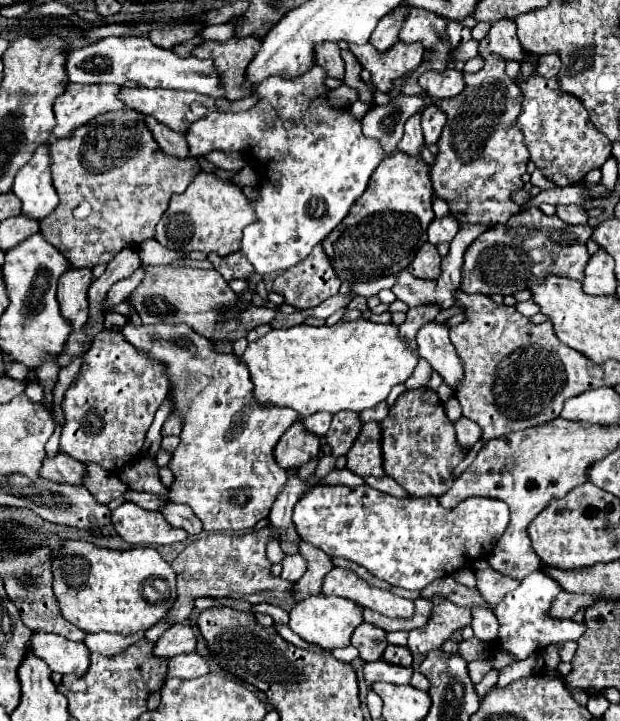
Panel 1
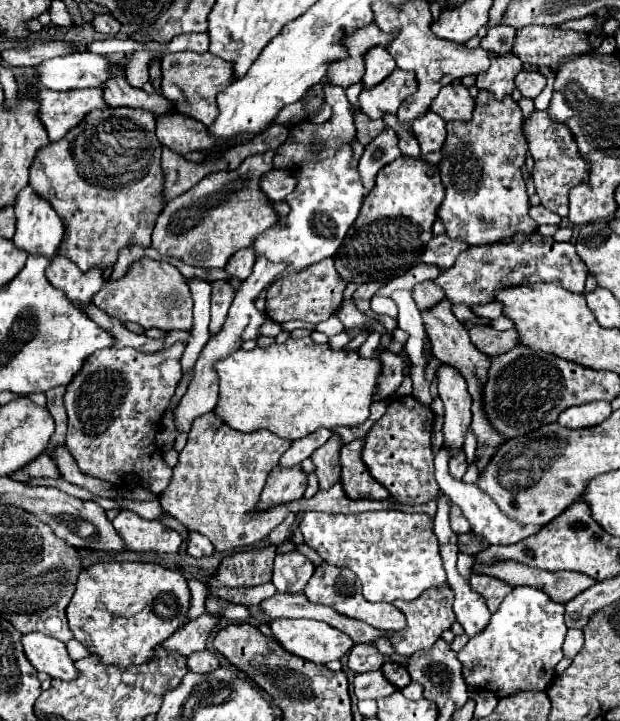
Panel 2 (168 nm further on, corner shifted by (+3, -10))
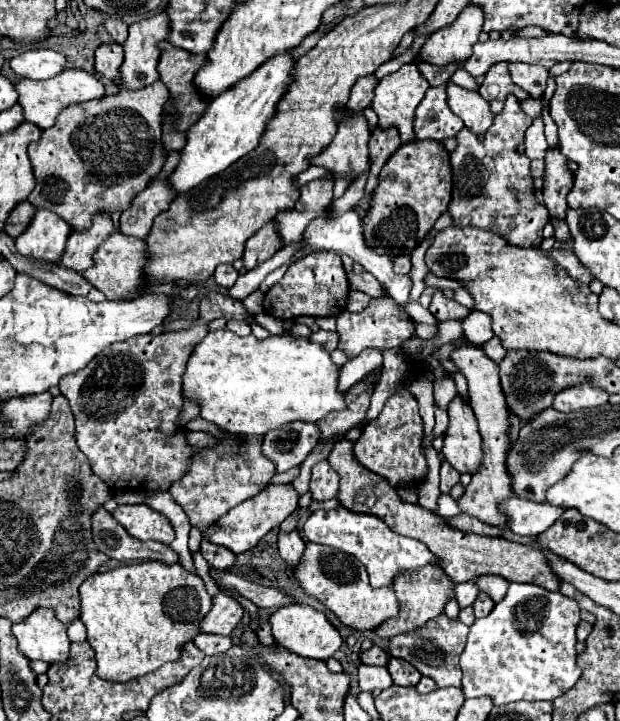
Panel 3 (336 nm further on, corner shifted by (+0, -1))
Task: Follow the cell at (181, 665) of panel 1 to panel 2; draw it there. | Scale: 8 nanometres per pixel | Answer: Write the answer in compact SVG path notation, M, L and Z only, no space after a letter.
M209 649L191 653L187 657L187 661L189 661L189 671L193 671L193 673L209 673L209 671L213 671L213 669L219 667L217 653L213 653Z

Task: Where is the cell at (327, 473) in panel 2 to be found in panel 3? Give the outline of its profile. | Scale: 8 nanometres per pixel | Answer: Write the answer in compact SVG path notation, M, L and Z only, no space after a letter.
M320 460L312 468L312 480L310 480L310 492L314 500L330 500L338 494L338 482L340 476L328 466L328 460Z

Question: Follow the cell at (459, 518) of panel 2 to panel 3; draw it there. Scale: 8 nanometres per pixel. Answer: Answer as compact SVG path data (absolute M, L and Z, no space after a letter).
M466 336L458 338L452 342L454 350L450 354L450 360L456 364L456 368L466 376L468 380L468 396L470 396L470 406L476 414L478 420L478 428L482 434L482 452L484 458L480 462L480 472L476 472L472 476L472 482L466 486L464 494L456 500L460 512L470 514L482 522L488 524L496 524L500 528L504 528L506 518L500 512L498 504L504 498L512 496L510 490L510 476L506 474L506 452L510 446L510 414L504 402L504 394L500 388L500 380L498 380L498 364L492 362L484 350L472 342L466 340Z

